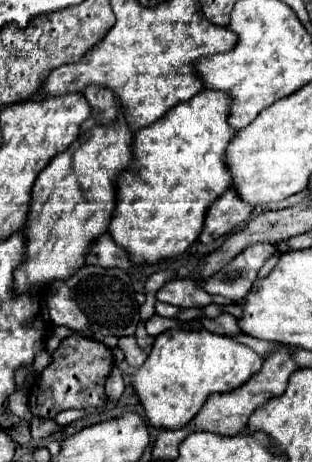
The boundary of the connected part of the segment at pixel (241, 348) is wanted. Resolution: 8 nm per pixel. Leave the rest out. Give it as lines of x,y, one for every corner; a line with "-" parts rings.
168,329
156,337
146,363
140,369
128,369
128,377
150,425
156,429
180,429
202,409
212,393
238,389
260,365
262,357
258,353
230,337
206,329

